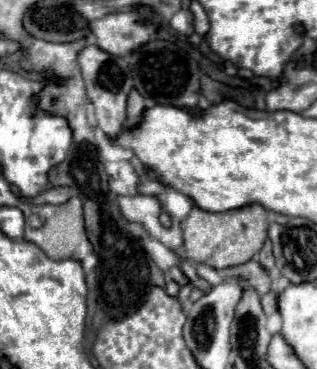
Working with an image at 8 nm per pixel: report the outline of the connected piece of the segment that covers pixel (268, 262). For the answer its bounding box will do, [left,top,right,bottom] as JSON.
[259,240,275,270]

